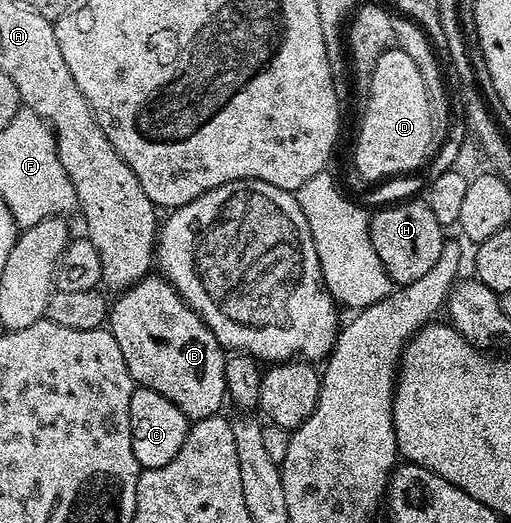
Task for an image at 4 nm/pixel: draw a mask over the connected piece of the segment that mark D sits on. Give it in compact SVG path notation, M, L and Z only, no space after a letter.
M396 48L385 51L381 60L377 60L377 68L373 68L373 76L369 88L365 91L365 98L367 107L363 110L363 119L359 122L359 135L355 138L356 172L369 182L367 184L375 184L396 175L410 175L418 171L418 166L427 158L427 149L432 149L433 143L425 81L421 78L420 69L413 64L412 57Z

